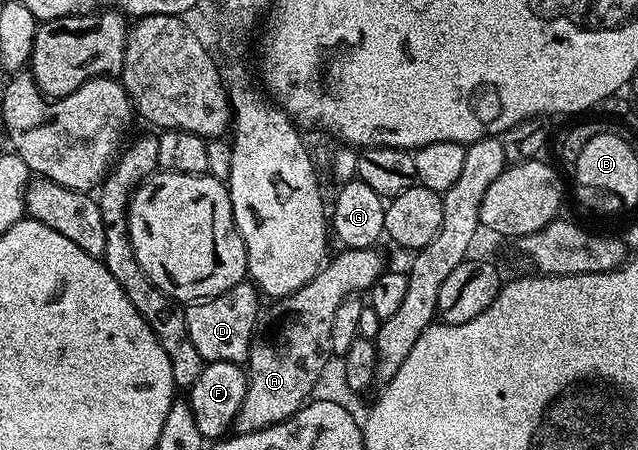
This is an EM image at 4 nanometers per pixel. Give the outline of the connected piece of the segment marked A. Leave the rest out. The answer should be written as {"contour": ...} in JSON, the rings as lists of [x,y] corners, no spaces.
{"contour":[[[376,248],[341,249],[341,254],[337,258],[329,257],[302,288],[275,299],[269,310],[267,307],[268,327],[253,337],[246,359],[248,387],[246,400],[242,400],[242,408],[238,408],[235,433],[249,434],[285,422],[313,397],[312,389],[333,357],[330,328],[334,324],[334,312],[338,312],[338,304],[342,304],[344,298],[367,292],[376,277],[384,273],[386,263],[378,251]]]}

